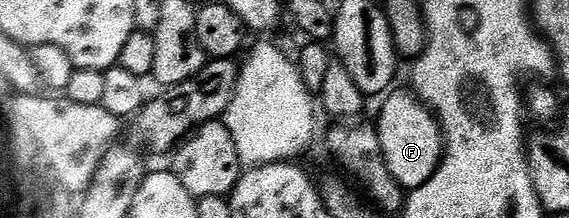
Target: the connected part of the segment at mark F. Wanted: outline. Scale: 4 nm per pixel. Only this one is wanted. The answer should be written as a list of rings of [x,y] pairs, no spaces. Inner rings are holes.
[[[393,91],[387,97],[389,100],[381,106],[380,124],[375,125],[376,132],[380,136],[380,149],[390,174],[400,183],[401,188],[405,190],[421,188],[440,166],[444,155],[444,134],[435,116],[432,115],[432,110],[415,95],[407,91],[395,92]]]

